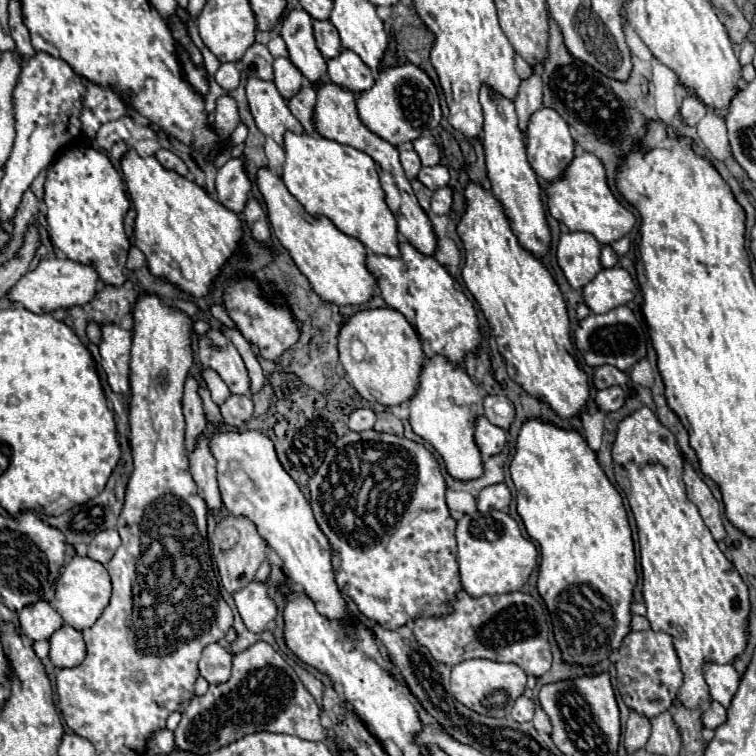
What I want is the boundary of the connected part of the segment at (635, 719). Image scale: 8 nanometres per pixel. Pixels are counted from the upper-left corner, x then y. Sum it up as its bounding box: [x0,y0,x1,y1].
[624,711,650,755]

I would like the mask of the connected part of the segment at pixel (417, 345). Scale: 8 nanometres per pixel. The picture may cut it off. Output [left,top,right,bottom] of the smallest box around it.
[338,307,424,405]

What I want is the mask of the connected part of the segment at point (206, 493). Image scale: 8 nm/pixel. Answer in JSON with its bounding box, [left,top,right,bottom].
[190,437,222,511]

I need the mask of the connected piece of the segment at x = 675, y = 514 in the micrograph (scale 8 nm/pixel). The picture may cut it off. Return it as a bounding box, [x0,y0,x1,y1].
[612,407,750,707]

